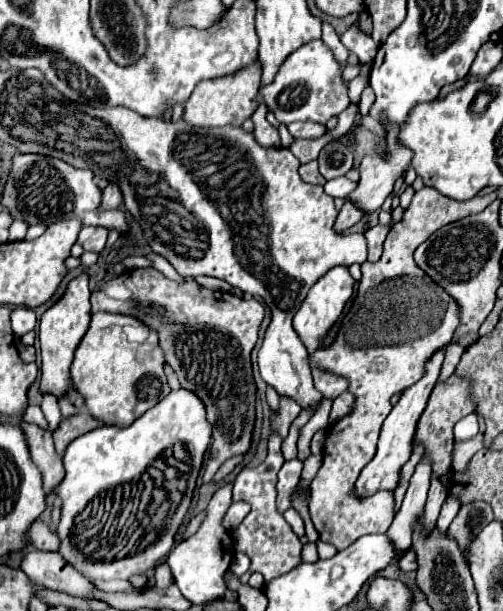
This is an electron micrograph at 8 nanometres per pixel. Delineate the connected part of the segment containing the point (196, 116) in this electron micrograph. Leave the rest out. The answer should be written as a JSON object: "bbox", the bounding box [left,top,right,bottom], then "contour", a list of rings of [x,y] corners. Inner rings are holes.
{"bbox":[183,64,261,128],"contour":[[[257,64],[245,68],[243,72],[233,74],[231,78],[217,78],[213,82],[201,82],[197,90],[193,90],[189,102],[185,104],[183,120],[189,126],[197,128],[219,128],[219,126],[241,126],[251,114],[257,110],[259,100],[259,86],[261,86],[261,70]]]}

